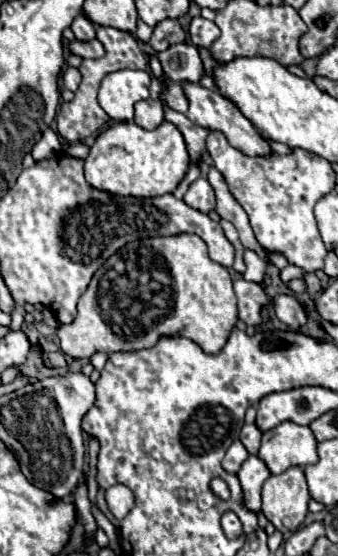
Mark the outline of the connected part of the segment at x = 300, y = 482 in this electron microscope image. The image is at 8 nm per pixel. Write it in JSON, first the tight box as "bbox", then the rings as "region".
{"bbox":[261,467,309,533],"region":[[[289,467],[281,475],[271,475],[265,481],[261,511],[281,533],[293,533],[307,515],[309,499],[303,469]]]}

